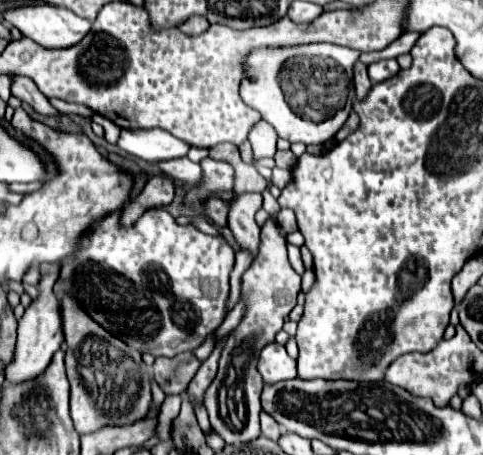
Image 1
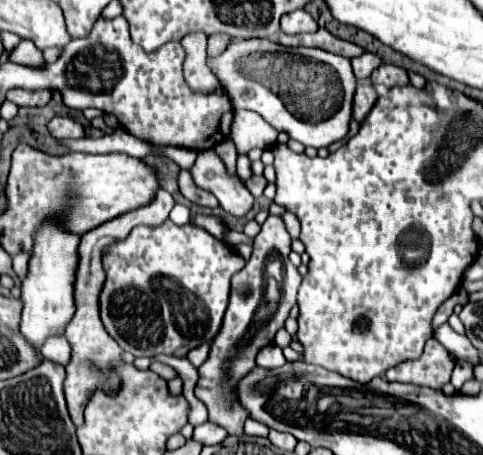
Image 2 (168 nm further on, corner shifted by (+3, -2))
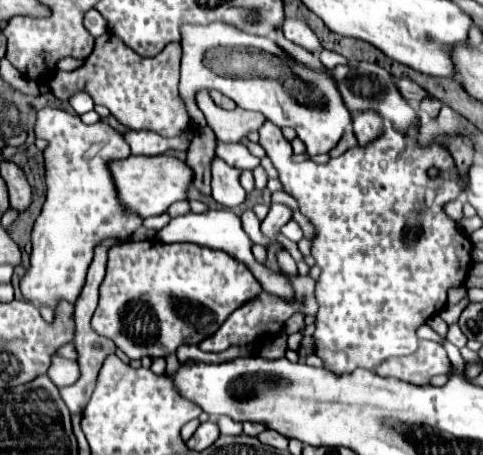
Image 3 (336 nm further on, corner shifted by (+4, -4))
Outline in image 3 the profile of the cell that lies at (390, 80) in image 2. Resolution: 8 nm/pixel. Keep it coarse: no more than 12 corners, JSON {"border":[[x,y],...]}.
{"border":[[399,79],[401,95],[415,110],[419,110],[421,101],[429,97],[411,79]]}

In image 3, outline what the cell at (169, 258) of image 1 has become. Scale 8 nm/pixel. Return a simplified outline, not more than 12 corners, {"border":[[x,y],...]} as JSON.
{"border":[[193,243],[109,249],[93,329],[129,359],[201,343],[261,295]]}

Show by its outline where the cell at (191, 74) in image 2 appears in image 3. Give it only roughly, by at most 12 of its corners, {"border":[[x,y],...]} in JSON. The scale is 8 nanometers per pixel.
{"border":[[207,91],[197,105],[217,139],[237,143],[265,117],[241,107],[217,107]]}

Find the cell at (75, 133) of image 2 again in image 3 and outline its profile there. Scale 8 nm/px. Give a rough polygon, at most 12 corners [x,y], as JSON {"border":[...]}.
{"border":[[46,107],[47,199],[21,279],[35,305],[75,303],[93,249],[127,237],[107,123]]}

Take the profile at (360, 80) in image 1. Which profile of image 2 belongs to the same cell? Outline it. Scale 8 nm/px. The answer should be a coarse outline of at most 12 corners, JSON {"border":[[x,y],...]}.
{"border":[[368,81],[358,83],[352,115],[358,123],[374,107],[378,95]]}

